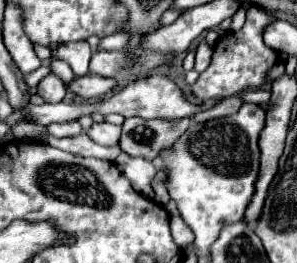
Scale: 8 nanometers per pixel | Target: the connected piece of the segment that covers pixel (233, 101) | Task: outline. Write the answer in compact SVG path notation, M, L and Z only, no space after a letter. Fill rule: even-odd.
M229 97L229 99L223 99L221 103L217 103L215 107L207 109L207 111L201 111L197 113L193 119L197 123L205 123L209 119L219 119L219 117L225 117L225 115L233 115L237 113L237 109L243 105L243 101L239 97Z

